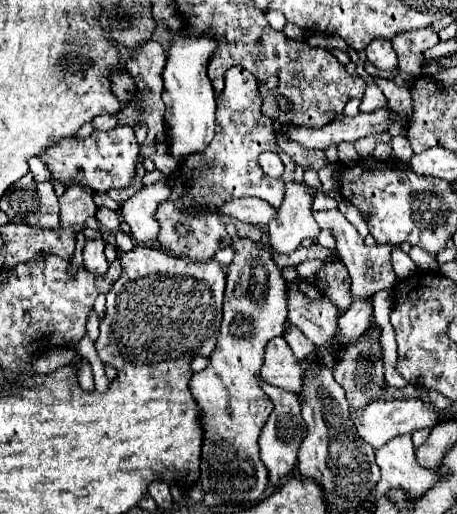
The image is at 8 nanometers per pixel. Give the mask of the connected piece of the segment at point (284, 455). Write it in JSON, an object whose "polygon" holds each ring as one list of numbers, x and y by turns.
{"polygon":[[260,378,260,388,264,388,264,392,270,396,270,400,274,400,274,410,268,416,262,432,260,432,260,460,264,462,264,466,268,468,268,482,276,484,280,478,288,476,292,472,292,468,296,466,298,460,298,450,300,444,304,440,304,432,306,432,306,424,300,416,300,398,292,392,284,392,276,386,268,386,268,382,264,382]]}

